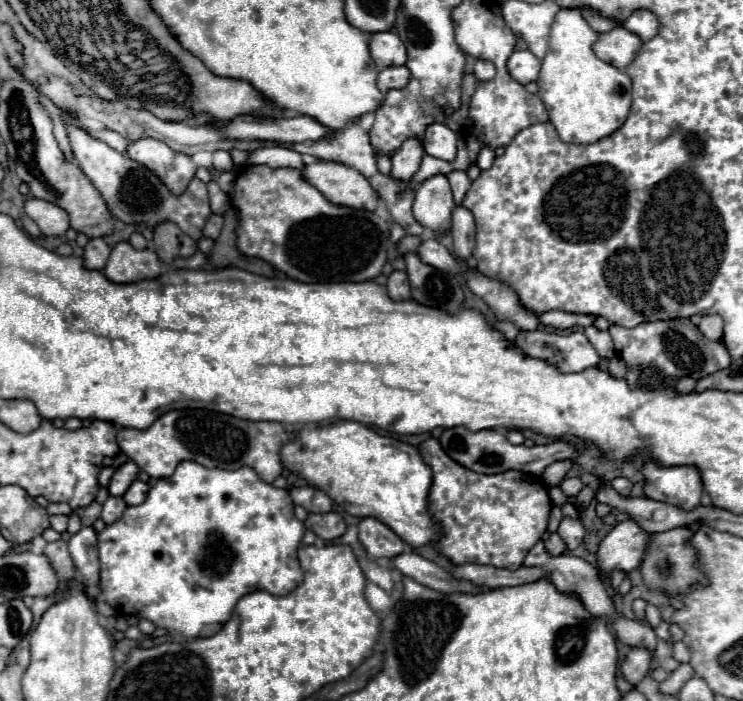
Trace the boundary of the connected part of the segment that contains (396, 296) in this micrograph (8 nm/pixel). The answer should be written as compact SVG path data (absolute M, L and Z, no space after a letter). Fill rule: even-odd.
M392 272L386 282L388 296L392 300L408 300L410 298L410 282L406 272Z

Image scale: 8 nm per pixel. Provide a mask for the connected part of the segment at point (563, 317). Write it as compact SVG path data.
M544 312L538 316L540 324L550 326L550 328L572 328L572 326L590 326L594 322L594 316L586 316L586 314L568 314L568 312Z

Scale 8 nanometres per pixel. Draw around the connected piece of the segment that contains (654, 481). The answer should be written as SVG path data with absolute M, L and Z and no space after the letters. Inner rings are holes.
M646 460L642 466L642 474L646 478L644 494L652 500L662 500L666 504L674 504L678 508L696 508L700 504L702 486L700 476L686 476L686 474L700 474L696 466L658 466L654 460ZM668 474L678 474L678 478L664 478Z

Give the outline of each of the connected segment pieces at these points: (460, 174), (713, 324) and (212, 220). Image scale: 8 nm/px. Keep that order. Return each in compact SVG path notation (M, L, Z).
M452 170L452 172L448 174L448 182L450 182L452 194L454 194L456 206L460 206L462 200L464 200L466 190L470 188L470 178L468 178L468 174L466 174L464 170Z
M710 314L710 316L702 316L702 322L700 322L700 332L708 338L708 340L722 340L722 328L724 328L724 322L718 314Z
M212 214L212 216L208 218L208 222L206 222L204 236L208 236L208 238L216 240L216 238L218 238L218 234L220 234L220 228L222 228L222 216L218 216L218 214Z

